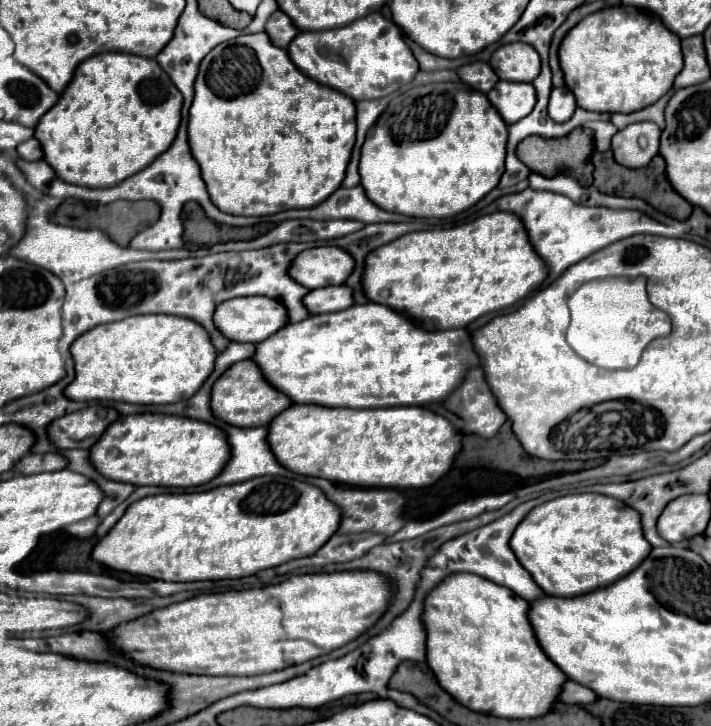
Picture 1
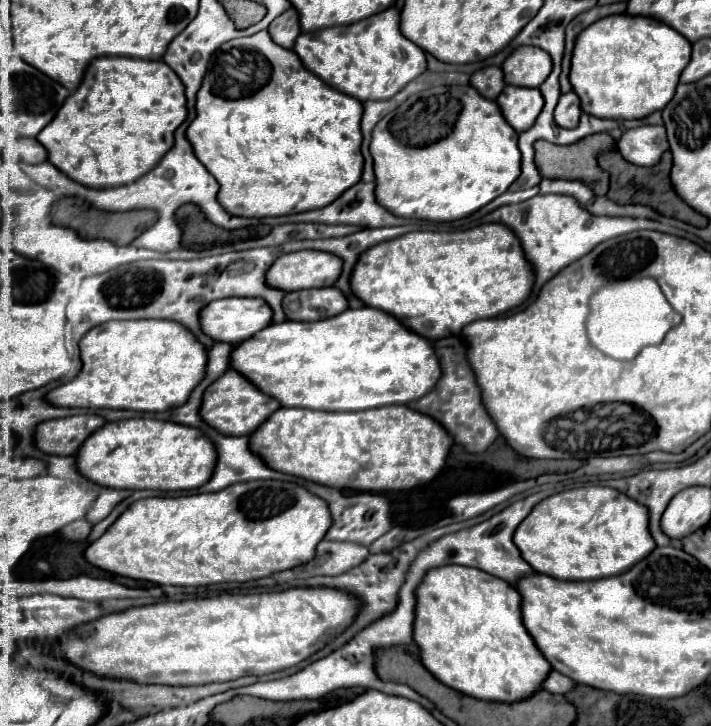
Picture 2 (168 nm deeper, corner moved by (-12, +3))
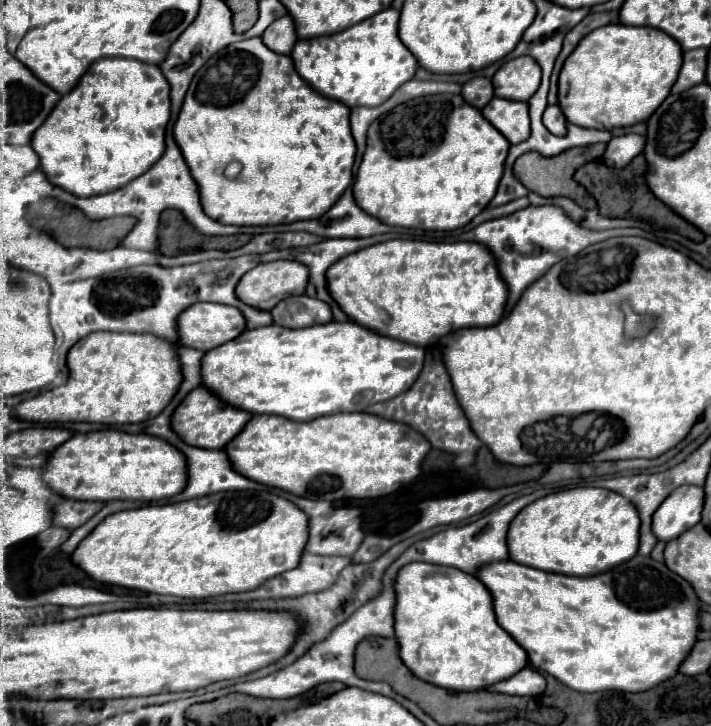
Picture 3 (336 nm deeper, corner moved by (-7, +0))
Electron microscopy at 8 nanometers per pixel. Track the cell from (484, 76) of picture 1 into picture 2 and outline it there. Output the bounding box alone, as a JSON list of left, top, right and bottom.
[470,66,504,100]

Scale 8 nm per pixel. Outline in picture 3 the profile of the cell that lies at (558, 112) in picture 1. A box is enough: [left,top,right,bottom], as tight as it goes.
[543,105,567,137]

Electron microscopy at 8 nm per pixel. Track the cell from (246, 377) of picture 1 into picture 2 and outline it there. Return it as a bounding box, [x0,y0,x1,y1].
[198,370,280,436]

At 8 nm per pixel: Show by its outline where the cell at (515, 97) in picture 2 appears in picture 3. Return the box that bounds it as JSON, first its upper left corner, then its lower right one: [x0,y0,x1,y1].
[481,97,529,145]

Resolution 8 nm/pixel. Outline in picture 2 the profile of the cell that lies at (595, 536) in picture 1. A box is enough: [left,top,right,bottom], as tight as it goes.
[514,486,654,580]

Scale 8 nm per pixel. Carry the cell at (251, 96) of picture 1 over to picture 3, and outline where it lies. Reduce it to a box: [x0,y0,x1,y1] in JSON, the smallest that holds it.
[173,37,357,225]

